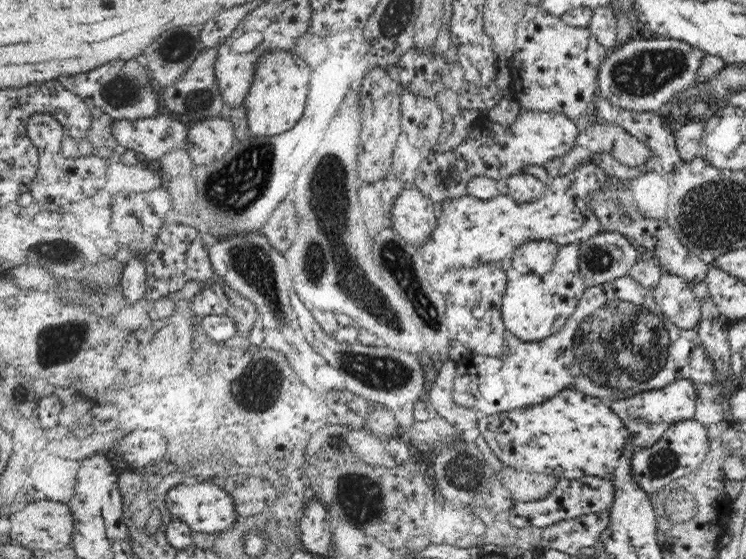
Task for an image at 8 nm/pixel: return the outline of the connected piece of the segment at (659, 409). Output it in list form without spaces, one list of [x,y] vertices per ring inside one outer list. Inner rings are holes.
[[[680,379],[661,389],[646,391],[628,398],[616,398],[610,403],[614,413],[624,421],[626,429],[632,435],[632,442],[637,448],[651,447],[668,430],[672,423],[694,419],[697,390],[688,379]]]

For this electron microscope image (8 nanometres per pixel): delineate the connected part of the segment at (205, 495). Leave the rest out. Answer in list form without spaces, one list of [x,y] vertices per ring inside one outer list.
[[[198,482],[198,484],[176,484],[170,488],[166,494],[166,507],[170,517],[176,517],[188,524],[192,530],[196,532],[206,532],[206,534],[214,534],[214,532],[224,532],[228,528],[234,526],[236,522],[236,507],[234,507],[234,499],[232,495],[222,486],[216,486],[212,482]]]

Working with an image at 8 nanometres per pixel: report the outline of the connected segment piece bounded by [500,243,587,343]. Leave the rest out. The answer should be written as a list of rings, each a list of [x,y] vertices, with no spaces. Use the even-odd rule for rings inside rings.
[[[579,243],[561,245],[554,266],[543,275],[516,275],[507,283],[500,314],[505,330],[524,342],[536,342],[556,334],[573,315],[587,286],[579,269]]]

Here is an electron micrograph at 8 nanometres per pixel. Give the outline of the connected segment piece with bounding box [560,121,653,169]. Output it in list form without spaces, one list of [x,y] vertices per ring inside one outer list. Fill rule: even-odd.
[[[589,121],[582,125],[575,146],[560,160],[575,169],[597,153],[607,153],[617,163],[630,168],[646,165],[653,158],[653,151],[644,142],[619,125]]]

